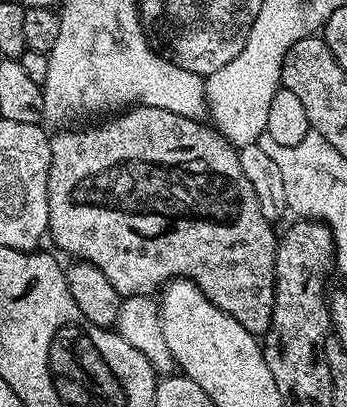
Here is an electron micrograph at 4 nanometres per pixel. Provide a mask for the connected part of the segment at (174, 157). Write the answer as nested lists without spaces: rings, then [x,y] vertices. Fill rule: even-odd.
[[[136,105],[104,121],[107,121],[104,125],[67,127],[51,137],[51,162],[47,184],[49,195],[47,231],[50,240],[55,240],[56,247],[54,248],[60,254],[68,253],[68,258],[93,263],[93,267],[97,267],[97,271],[102,271],[105,279],[109,279],[109,283],[117,287],[119,296],[122,298],[154,294],[162,290],[168,281],[176,279],[191,281],[217,308],[225,311],[225,315],[237,319],[237,323],[241,323],[245,331],[256,335],[266,335],[271,329],[273,319],[277,232],[275,233],[276,226],[267,221],[265,215],[261,215],[261,207],[257,207],[257,195],[253,191],[253,183],[249,183],[249,179],[241,175],[239,149],[230,145],[219,134],[219,130],[210,124],[202,125],[204,123],[202,120],[185,115],[173,115],[173,111],[161,111],[161,107]]]

